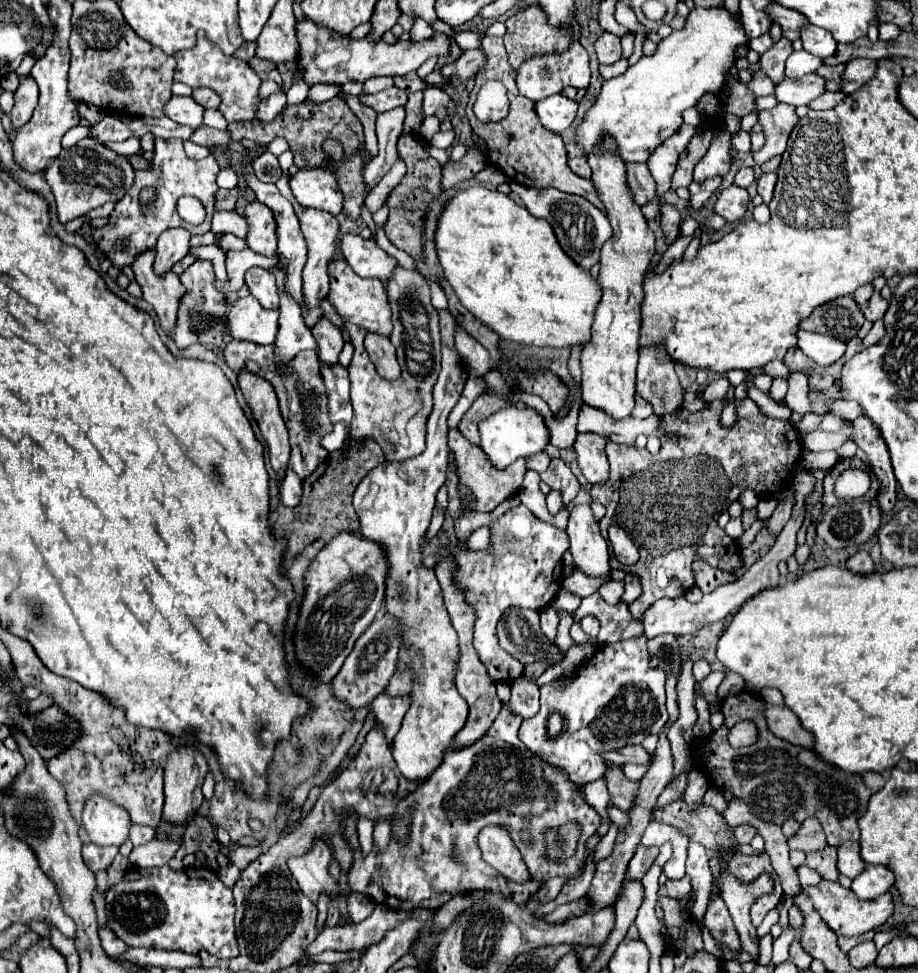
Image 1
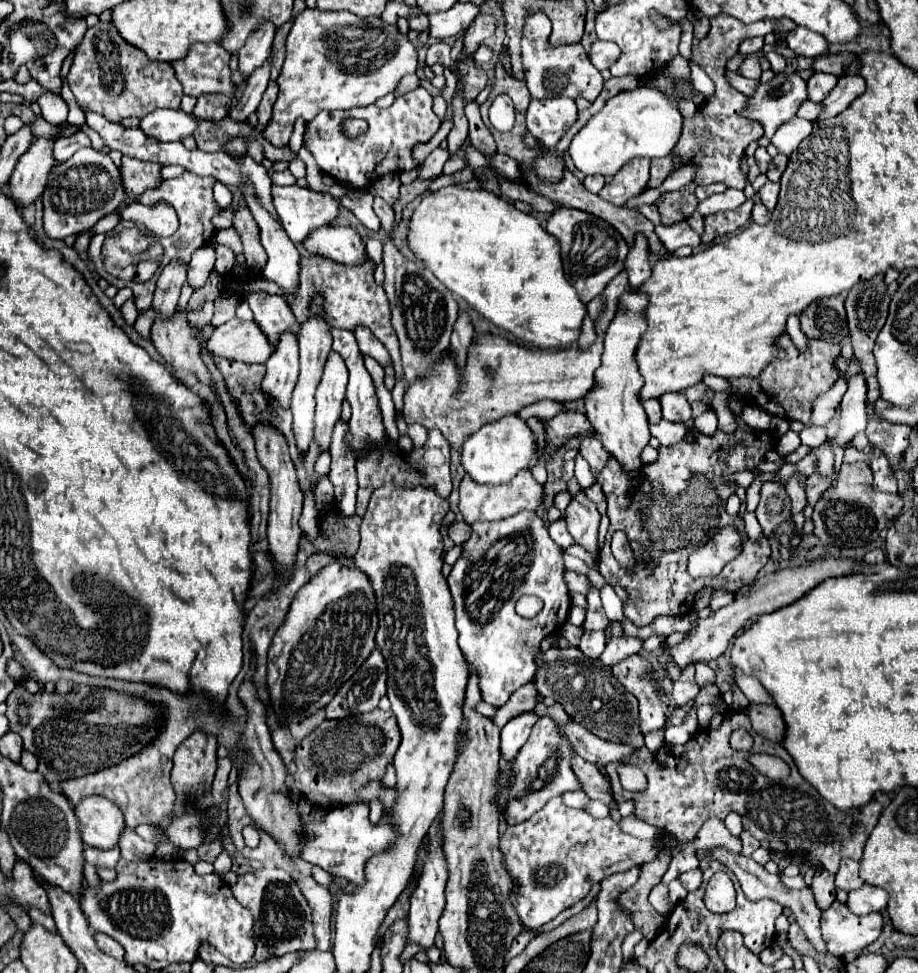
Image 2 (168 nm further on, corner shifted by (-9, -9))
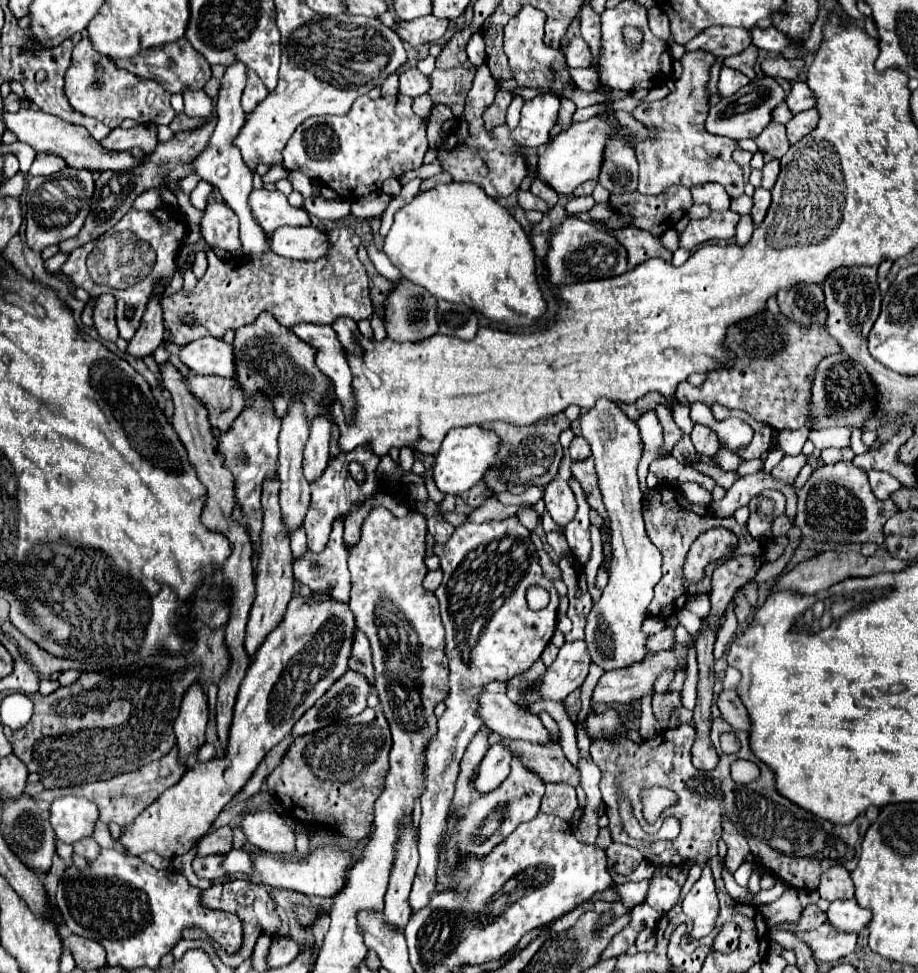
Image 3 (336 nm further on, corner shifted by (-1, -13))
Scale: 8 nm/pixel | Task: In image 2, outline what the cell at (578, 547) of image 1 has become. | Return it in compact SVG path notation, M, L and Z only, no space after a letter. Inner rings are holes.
M583 492L571 500L571 504L565 510L565 518L567 518L567 528L575 538L575 542L583 546L587 552L599 554L597 532L599 532L601 514Z

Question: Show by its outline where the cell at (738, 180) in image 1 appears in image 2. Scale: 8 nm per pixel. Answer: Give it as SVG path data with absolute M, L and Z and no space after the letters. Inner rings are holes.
M727 190L723 194L715 194L703 202L699 202L697 206L697 212L701 216L709 216L713 212L719 212L719 210L735 210L737 206L741 206L745 202L745 192L743 190Z

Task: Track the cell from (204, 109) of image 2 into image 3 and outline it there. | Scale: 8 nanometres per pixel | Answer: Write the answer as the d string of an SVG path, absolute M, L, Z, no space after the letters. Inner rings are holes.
M187 90L183 92L185 114L197 118L209 118L213 114L213 100L203 90Z

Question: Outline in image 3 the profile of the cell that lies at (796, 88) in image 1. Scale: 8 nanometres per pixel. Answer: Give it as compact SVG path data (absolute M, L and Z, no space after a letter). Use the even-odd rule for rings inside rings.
M761 78L755 82L749 82L747 86L743 86L739 92L735 92L729 98L721 98L715 106L709 108L707 114L707 132L709 134L719 134L719 136L727 136L733 140L741 140L741 138L757 138L763 128L771 122L771 110L785 100L785 92L783 88L777 84L777 80L773 78Z

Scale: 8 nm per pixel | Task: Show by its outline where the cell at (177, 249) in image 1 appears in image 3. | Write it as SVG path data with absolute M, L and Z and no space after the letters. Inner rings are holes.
M151 298L149 306L145 310L143 322L139 326L139 330L135 332L135 336L131 338L129 346L127 346L127 354L135 356L135 358L145 358L151 356L157 346L163 342L163 312L159 306L159 298Z

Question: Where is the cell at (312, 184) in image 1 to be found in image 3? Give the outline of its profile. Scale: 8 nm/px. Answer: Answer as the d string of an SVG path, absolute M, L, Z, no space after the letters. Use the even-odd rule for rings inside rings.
M253 190L249 206L265 232L273 232L279 226L309 226L309 214L303 208L293 208L279 190Z

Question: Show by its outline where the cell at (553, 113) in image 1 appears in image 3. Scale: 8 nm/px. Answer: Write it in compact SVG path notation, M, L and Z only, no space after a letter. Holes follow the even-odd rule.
M481 64L477 68L473 88L467 94L465 110L457 118L457 128L453 132L449 132L445 136L445 140L441 142L441 146L437 148L437 160L441 162L441 168L453 176L455 182L473 182L473 184L481 186L491 198L499 200L499 198L507 198L513 192L517 192L521 180L527 176L525 158L521 156L521 152L525 148L535 148L535 146L547 144L551 140L549 130L557 122L559 98L553 94L543 94L533 100L525 100L523 108L521 108L521 120L515 130L511 130L507 124L487 130L485 122L483 122L483 112L491 106L491 102L495 98L493 86L495 86L495 82L493 82L489 68L485 68L485 64Z

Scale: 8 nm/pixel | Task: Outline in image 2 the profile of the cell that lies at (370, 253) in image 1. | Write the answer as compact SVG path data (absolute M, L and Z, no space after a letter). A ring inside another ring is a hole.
M325 226L311 232L311 236L303 244L309 252L317 252L339 264L357 266L367 260L365 242L355 232L355 228Z

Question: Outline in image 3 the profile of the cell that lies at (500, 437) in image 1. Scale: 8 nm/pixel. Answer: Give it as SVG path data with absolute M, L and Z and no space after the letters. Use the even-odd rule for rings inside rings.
M467 426L467 428L451 430L445 436L439 452L435 454L435 466L433 466L435 486L443 494L467 492L471 486L475 486L483 480L485 472L489 470L489 466L493 464L493 460L497 456L497 446L499 446L499 438L493 432L487 432L479 426Z

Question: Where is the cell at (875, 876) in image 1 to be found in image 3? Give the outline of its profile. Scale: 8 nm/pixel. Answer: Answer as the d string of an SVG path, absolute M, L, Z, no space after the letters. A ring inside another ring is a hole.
M835 900L831 902L825 914L827 914L827 922L835 930L849 934L861 932L871 918L871 910L861 910L861 906L855 900Z

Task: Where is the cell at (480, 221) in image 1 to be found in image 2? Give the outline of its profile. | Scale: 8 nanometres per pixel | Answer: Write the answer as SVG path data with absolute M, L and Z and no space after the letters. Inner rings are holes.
M449 186L423 198L411 216L407 238L415 256L421 258L453 294L467 300L473 310L491 320L497 328L539 350L559 350L577 344L587 306L579 302L575 288L571 288L571 282L567 282L563 274L559 240L541 228L531 214L517 210L511 202L493 192Z

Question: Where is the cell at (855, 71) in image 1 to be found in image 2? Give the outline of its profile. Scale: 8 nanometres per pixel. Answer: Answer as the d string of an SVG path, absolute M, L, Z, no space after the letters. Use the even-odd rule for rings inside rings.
M841 76L837 86L831 90L831 94L823 100L825 104L825 110L821 112L819 118L831 118L831 116L837 116L839 112L843 112L849 102L853 102L855 96L863 94L863 90L867 88L867 84L863 82L863 78L859 76Z

